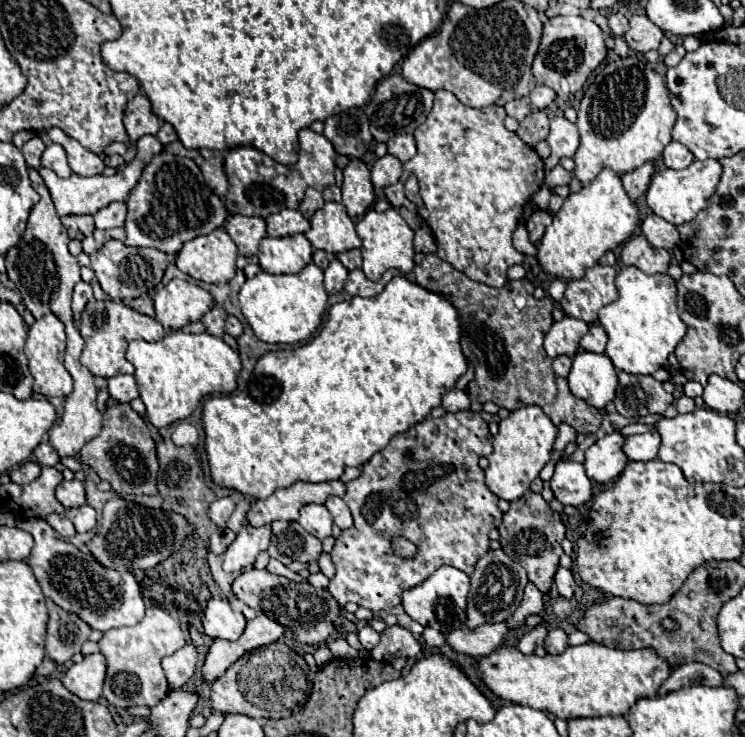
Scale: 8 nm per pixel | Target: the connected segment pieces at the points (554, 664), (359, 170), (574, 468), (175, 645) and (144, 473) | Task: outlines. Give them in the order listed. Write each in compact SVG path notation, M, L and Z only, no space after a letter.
M602 643L568 647L560 655L524 655L516 647L500 647L478 661L486 685L502 699L554 713L562 719L574 717L622 717L640 697L656 697L660 685L672 673L672 665L652 649L612 649Z
M352 159L344 169L344 185L341 186L342 205L352 219L360 219L374 205L374 187L370 171L364 161Z
M574 461L556 463L554 477L550 479L550 489L554 499L572 507L580 507L592 497L592 481L588 479L584 465Z
M160 607L146 609L144 619L138 625L128 627L128 633L124 633L122 627L106 631L104 637L100 639L100 651L108 661L108 673L104 681L106 701L122 709L130 705L154 707L156 703L160 703L160 699L168 695L168 681L164 677L160 661L162 657L172 655L184 645L186 645L186 637L180 629L180 623Z
M118 403L106 409L102 431L96 439L84 445L84 449L80 451L80 461L92 467L100 479L108 481L112 485L112 491L116 491L118 495L156 495L156 445L142 417L134 413L128 403Z

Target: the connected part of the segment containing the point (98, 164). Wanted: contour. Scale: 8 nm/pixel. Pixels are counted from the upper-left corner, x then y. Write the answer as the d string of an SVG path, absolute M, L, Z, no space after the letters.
M58 127L48 129L48 131L44 133L44 139L50 139L52 143L60 143L60 145L64 147L66 157L68 157L68 163L70 163L70 167L72 167L72 171L74 171L76 175L82 175L82 177L98 175L98 173L102 173L104 167L106 167L104 161L102 161L96 153L88 151L86 147L82 147L76 139L68 137L68 135L66 135L62 129L58 129Z

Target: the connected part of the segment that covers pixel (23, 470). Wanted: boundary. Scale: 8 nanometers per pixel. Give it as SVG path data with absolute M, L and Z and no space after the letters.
M26 461L26 463L22 463L22 465L18 465L16 469L10 471L10 479L18 485L32 483L38 475L40 475L40 465L34 463L34 461Z

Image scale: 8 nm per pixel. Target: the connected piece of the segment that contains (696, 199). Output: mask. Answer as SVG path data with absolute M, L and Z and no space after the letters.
M716 159L694 161L690 167L680 169L680 171L662 169L650 181L650 187L648 187L648 193L646 193L648 207L656 215L666 219L668 223L674 223L674 225L688 223L698 215L698 211L708 207L710 197L714 195L716 185L720 181L720 175L722 175L722 165Z

